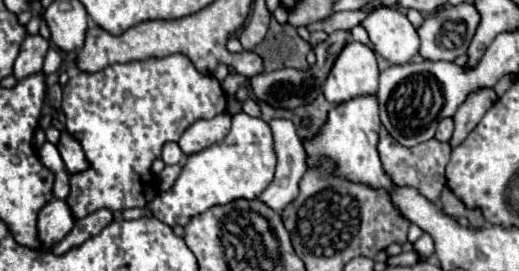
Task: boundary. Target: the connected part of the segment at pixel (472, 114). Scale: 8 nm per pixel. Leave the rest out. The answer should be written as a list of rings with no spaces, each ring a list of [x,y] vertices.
[[[484,88],[476,94],[468,96],[468,100],[454,114],[454,134],[450,140],[452,148],[456,148],[456,146],[460,146],[460,142],[464,142],[464,138],[474,130],[474,126],[480,122],[480,118],[492,106],[492,102],[496,102],[496,98],[498,98],[496,92],[490,88]]]

